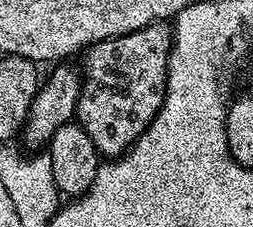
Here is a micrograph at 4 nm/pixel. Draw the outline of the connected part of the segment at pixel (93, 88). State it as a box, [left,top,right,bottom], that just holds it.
[76,22,171,156]

